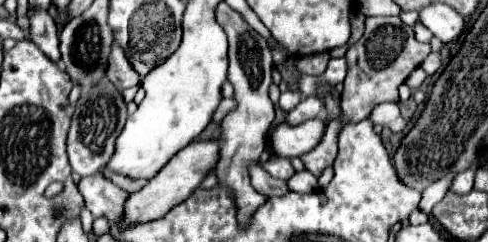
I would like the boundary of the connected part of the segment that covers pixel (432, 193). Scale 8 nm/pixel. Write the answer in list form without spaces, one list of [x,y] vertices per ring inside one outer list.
[[[446,175],[446,177],[442,177],[442,179],[434,181],[430,187],[426,187],[426,189],[424,189],[424,193],[422,193],[420,211],[424,211],[426,215],[430,215],[432,207],[434,207],[440,199],[444,199],[444,195],[448,193],[448,187],[450,187],[452,179],[454,179],[454,175]]]

